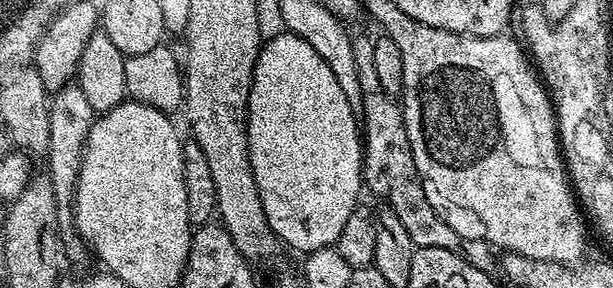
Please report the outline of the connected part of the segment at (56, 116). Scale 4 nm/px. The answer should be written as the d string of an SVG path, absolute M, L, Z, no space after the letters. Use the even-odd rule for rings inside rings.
M70 84L57 92L50 101L50 142L45 153L49 160L47 177L53 186L54 197L57 201L57 218L60 233L64 235L65 254L75 262L81 262L87 255L82 239L72 233L74 227L74 194L79 182L80 166L83 161L83 150L91 132L97 114L86 101L85 94L77 84ZM69 233L69 235L67 235Z

